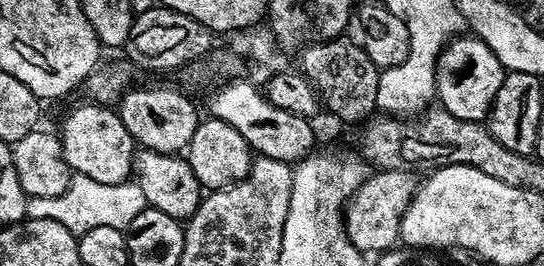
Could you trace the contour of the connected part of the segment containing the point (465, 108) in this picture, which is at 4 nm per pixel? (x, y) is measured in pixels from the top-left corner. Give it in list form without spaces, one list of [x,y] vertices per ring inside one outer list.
[[[460,34],[448,42],[435,63],[435,95],[453,118],[483,122],[491,112],[497,90],[501,90],[504,75],[503,64],[484,40],[474,34]]]

